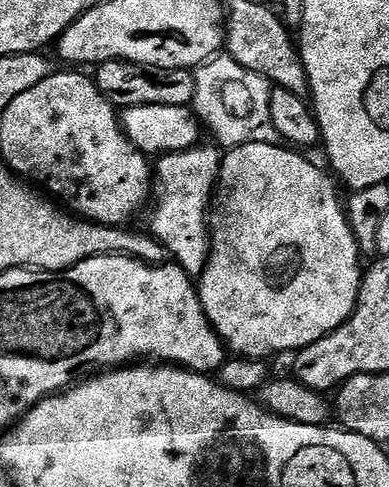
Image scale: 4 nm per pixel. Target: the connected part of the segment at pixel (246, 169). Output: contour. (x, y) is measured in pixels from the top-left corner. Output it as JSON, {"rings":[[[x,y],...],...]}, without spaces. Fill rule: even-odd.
{"rings":[[[247,143],[242,147],[230,147],[224,152],[220,171],[217,174],[217,186],[215,188],[215,194],[211,200],[211,206],[207,216],[209,225],[209,259],[206,260],[205,267],[204,269],[202,269],[199,276],[199,294],[201,297],[201,304],[203,305],[203,309],[205,310],[205,315],[207,318],[209,318],[209,324],[211,324],[214,330],[217,331],[217,335],[221,338],[222,343],[225,344],[226,348],[228,348],[228,350],[232,352],[234,356],[265,361],[268,360],[267,357],[272,353],[272,351],[289,351],[288,353],[296,353],[300,351],[302,347],[311,345],[315,341],[322,339],[323,336],[329,335],[335,329],[342,327],[342,325],[344,325],[347,320],[349,320],[350,313],[352,313],[352,311],[355,309],[357,298],[359,297],[359,293],[361,292],[361,281],[363,278],[363,266],[361,267],[361,263],[363,263],[363,259],[358,252],[357,241],[353,236],[346,212],[343,210],[342,204],[341,207],[339,204],[337,204],[337,191],[335,188],[333,188],[334,180],[330,178],[328,174],[326,174],[327,176],[325,176],[325,173],[326,172],[322,170],[322,168],[316,167],[315,164],[312,164],[308,157],[302,154],[300,150],[290,149],[288,146],[278,145],[276,143]]]}

